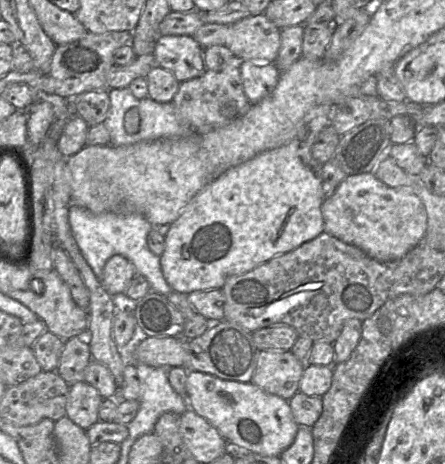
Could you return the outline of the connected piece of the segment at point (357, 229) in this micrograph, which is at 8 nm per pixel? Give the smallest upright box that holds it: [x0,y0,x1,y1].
[322,172,427,262]

